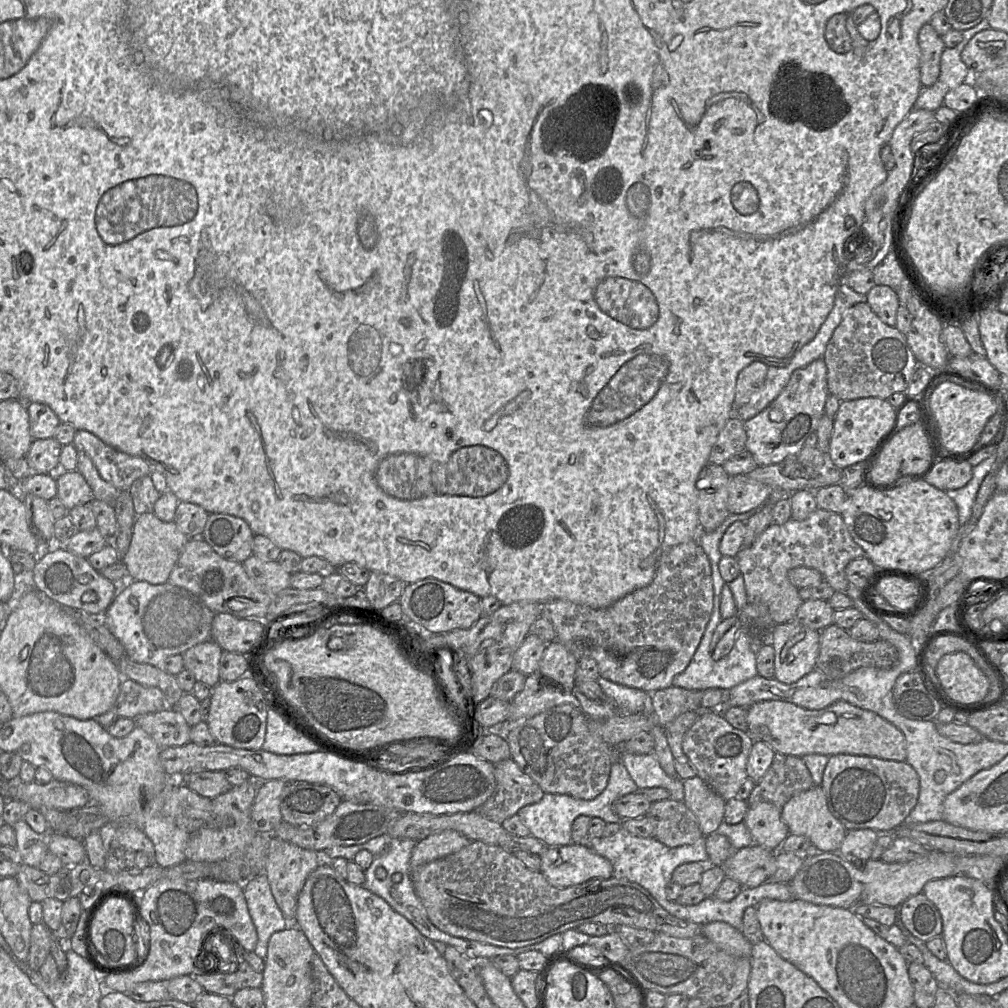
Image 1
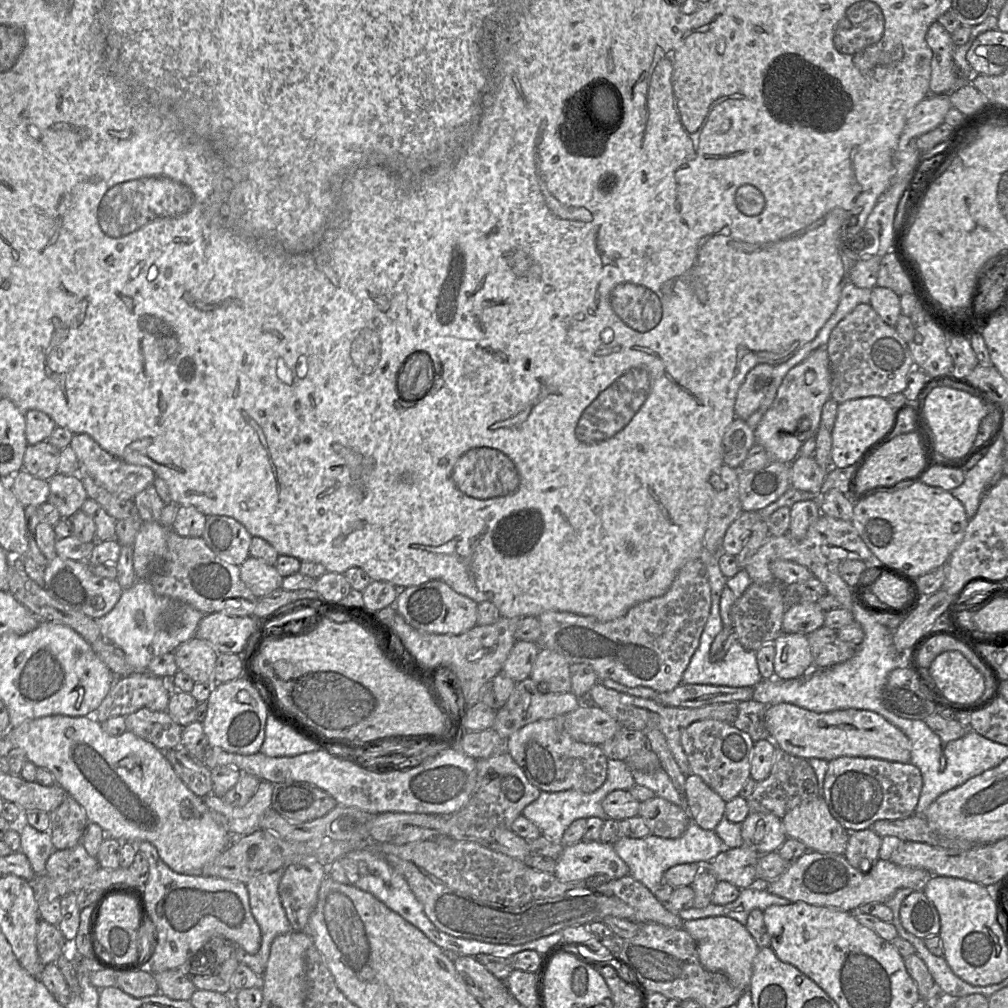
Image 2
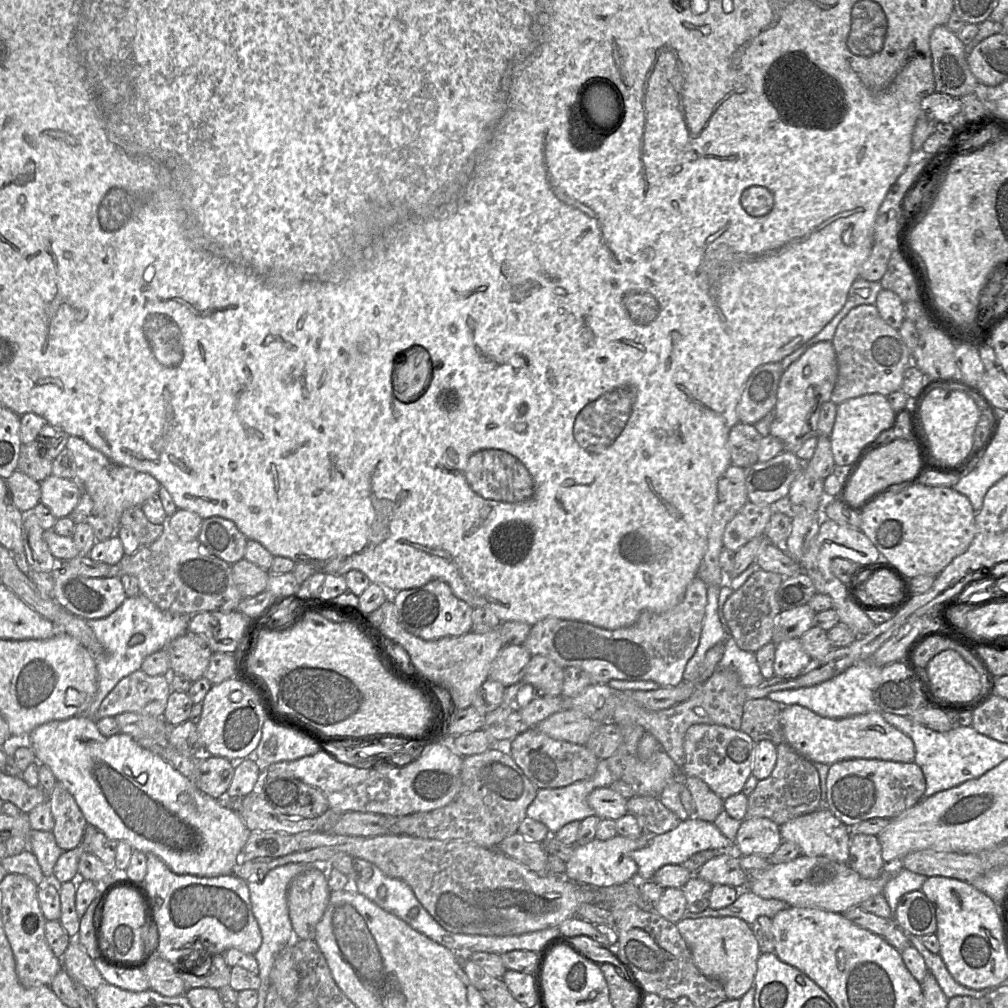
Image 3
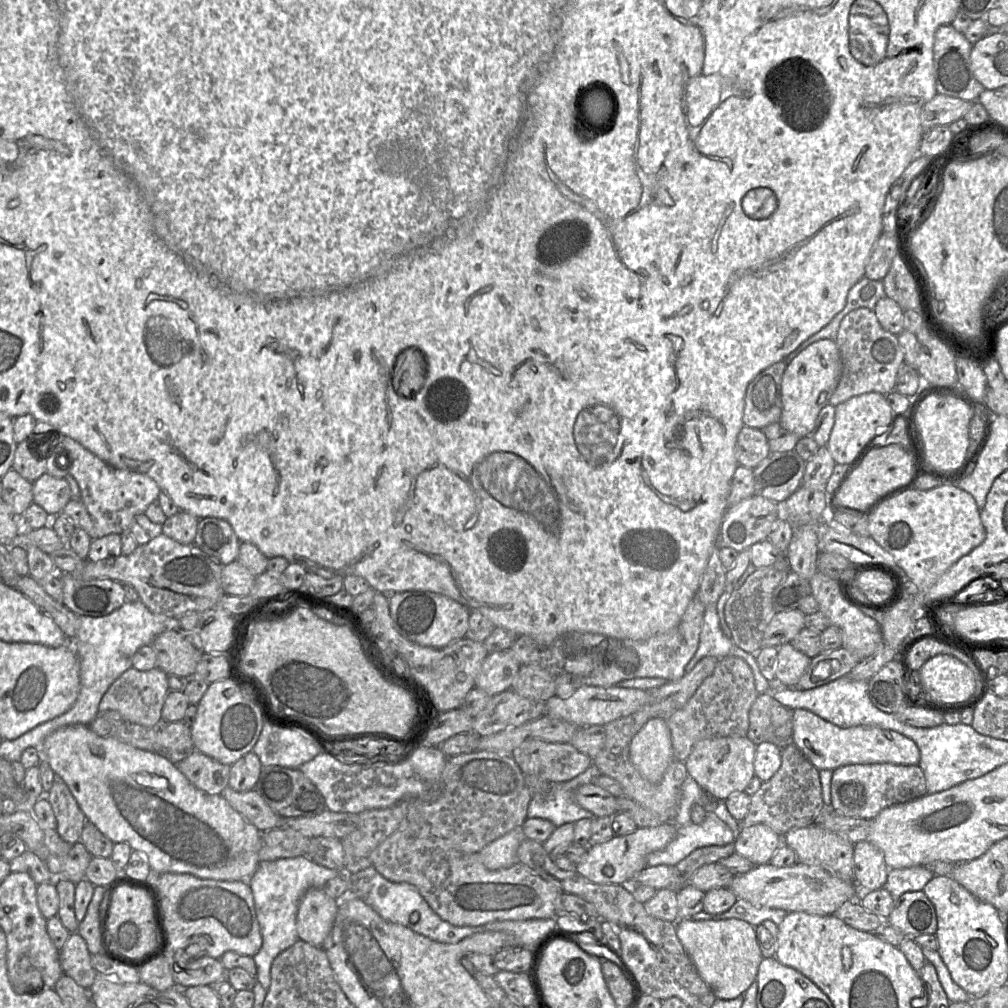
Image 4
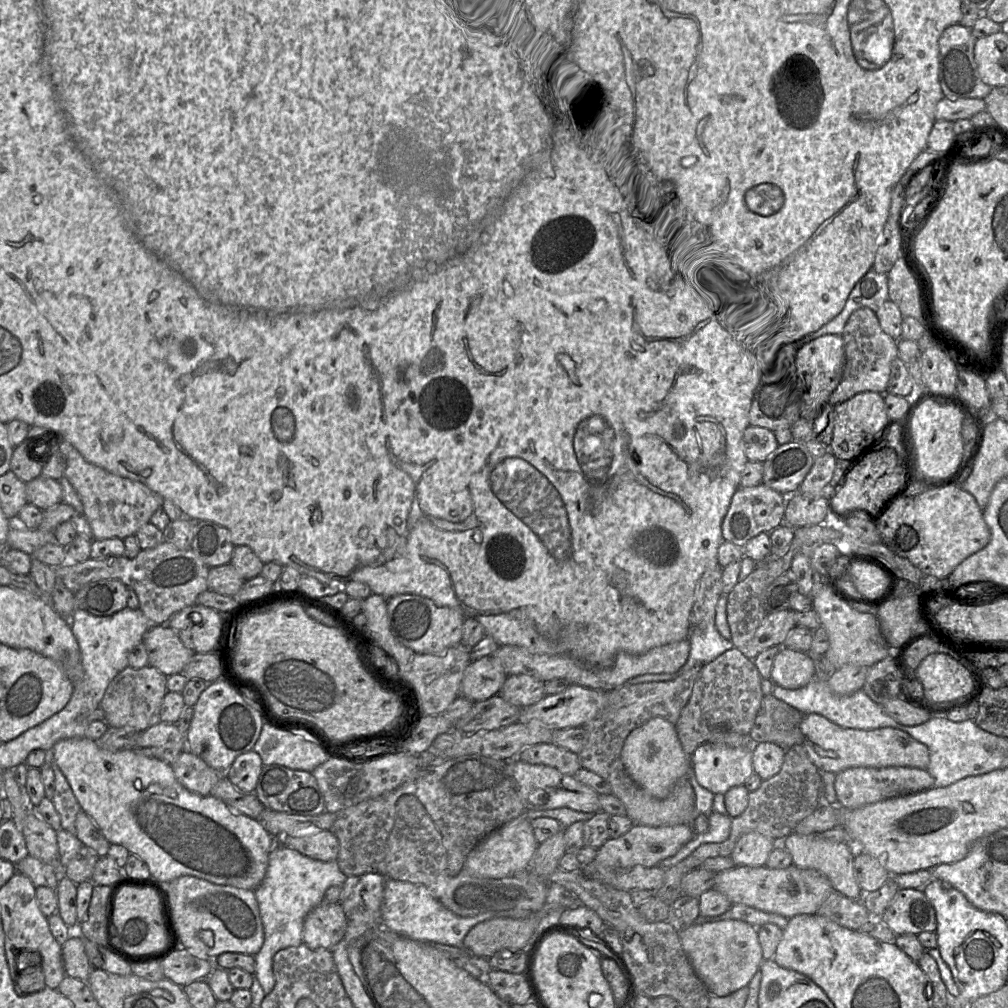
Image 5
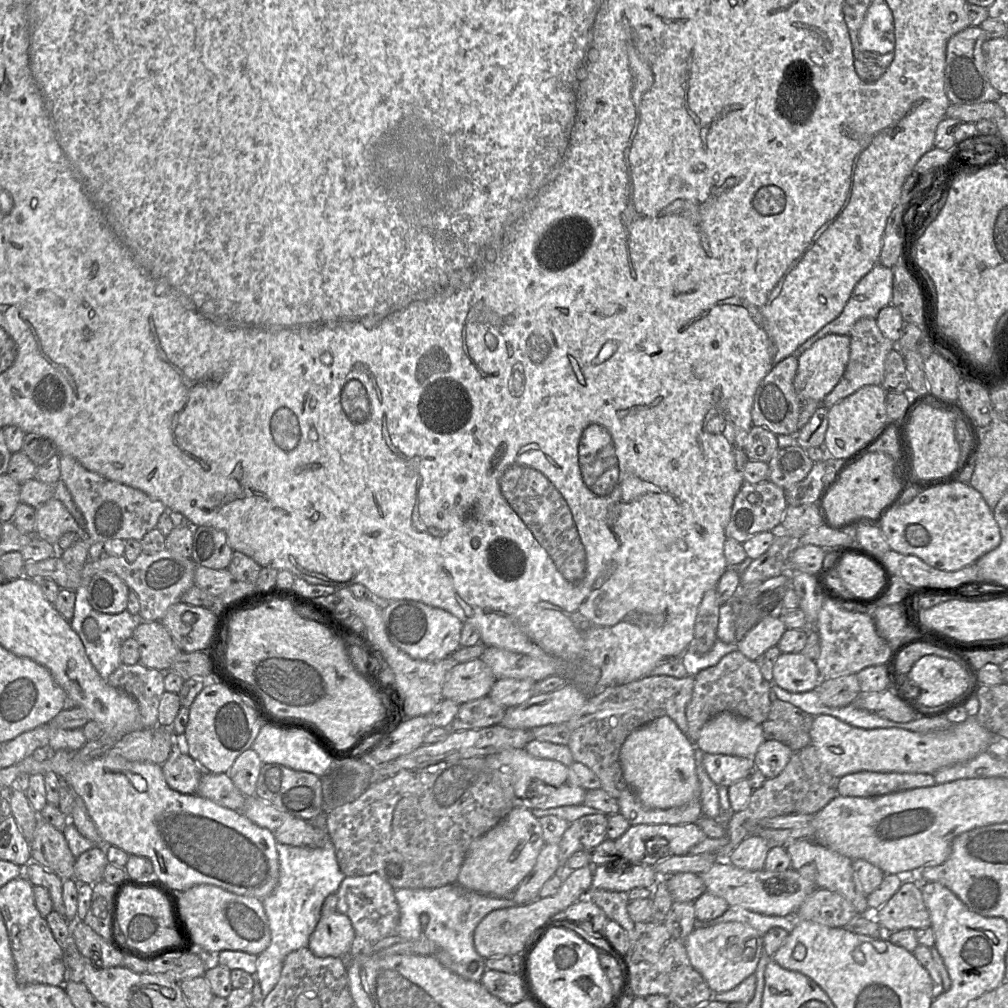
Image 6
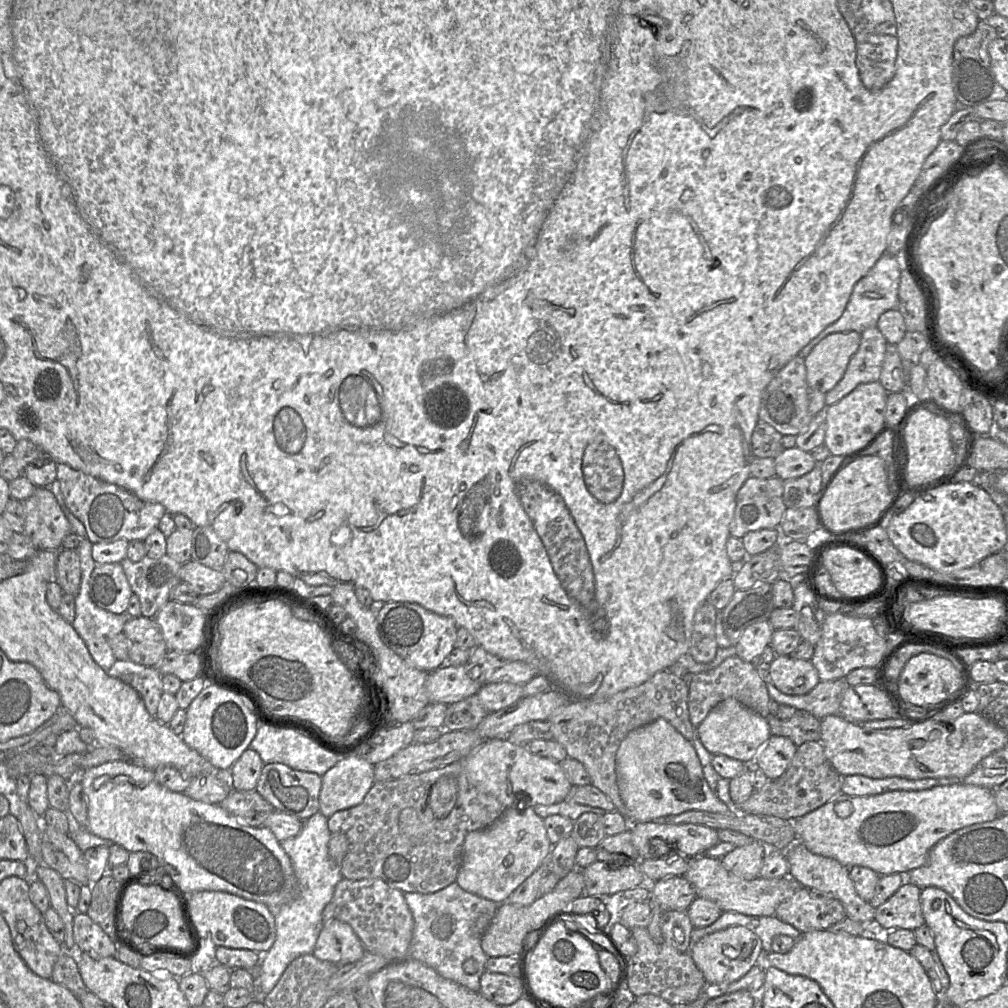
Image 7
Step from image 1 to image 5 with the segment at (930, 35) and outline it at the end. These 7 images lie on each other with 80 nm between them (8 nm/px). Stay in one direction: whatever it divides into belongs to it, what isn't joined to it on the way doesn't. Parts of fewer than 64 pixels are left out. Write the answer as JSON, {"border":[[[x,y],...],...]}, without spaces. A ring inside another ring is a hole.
{"border":[[[960,24],[947,27],[939,39],[939,82],[943,95],[951,100],[959,98],[984,99],[993,89],[981,79],[974,58],[977,38],[970,28]]]}

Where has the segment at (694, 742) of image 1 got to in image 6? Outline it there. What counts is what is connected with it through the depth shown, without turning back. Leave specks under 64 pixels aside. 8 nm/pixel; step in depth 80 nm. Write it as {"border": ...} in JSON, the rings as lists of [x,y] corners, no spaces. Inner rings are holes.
{"border":[[[704,753],[702,764],[718,787],[729,787],[739,780],[746,779],[755,768],[753,759],[725,754]]]}

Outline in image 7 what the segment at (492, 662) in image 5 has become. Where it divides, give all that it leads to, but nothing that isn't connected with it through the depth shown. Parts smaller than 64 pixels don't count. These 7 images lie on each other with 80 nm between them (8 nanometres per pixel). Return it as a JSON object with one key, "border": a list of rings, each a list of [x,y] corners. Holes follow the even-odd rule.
{"border":[[[443,665],[429,672],[425,685],[430,702],[447,705],[477,694],[482,686],[468,675],[464,665]]]}

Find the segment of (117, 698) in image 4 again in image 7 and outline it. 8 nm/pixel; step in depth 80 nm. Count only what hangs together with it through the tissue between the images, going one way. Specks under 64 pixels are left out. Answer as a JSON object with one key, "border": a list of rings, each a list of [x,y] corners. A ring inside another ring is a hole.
{"border":[[[116,659],[107,671],[108,675],[118,678],[133,687],[142,698],[150,715],[156,717],[157,707],[162,695],[162,674],[154,667],[142,666],[130,660]]]}

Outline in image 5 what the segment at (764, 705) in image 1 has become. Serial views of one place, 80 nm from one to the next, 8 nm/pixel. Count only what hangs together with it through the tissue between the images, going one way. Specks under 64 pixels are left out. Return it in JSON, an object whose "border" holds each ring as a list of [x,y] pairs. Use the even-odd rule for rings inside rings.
{"border":[[[816,713],[805,714],[800,728],[803,734],[802,746],[819,771],[837,774],[853,767],[927,769],[929,765],[927,746],[898,729],[888,727],[874,730],[842,728]]]}

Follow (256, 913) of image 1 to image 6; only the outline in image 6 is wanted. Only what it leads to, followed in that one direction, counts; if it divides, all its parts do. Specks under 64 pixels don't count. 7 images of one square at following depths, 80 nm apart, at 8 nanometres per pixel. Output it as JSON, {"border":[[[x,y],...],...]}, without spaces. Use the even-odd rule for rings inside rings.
{"border":[[[330,840],[320,848],[276,844],[279,856],[279,879],[271,895],[262,900],[268,919],[271,941],[257,956],[255,975],[260,983],[262,996],[267,996],[279,981],[286,956],[308,942],[320,917],[324,900],[336,893],[345,879],[339,868],[335,846]]]}

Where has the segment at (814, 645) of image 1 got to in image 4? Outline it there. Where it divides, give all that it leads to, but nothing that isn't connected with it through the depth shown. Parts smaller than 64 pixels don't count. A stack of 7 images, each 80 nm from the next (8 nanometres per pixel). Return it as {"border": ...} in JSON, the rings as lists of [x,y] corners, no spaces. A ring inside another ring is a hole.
{"border":[[[785,643],[778,648],[775,665],[775,680],[780,687],[794,687],[805,670],[811,658],[795,649],[791,643]]]}

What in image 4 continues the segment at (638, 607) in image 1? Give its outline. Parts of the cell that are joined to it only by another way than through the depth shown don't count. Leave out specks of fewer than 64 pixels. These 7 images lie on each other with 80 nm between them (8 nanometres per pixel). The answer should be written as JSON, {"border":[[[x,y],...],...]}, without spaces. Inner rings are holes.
{"border":[[[695,595],[677,626],[645,640],[617,639],[589,632],[572,632],[560,636],[551,644],[544,645],[524,635],[517,637],[509,650],[521,665],[535,664],[553,675],[570,673],[578,677],[583,685],[610,687],[623,680],[646,677],[664,678],[668,682],[677,681],[684,676],[685,667],[698,648],[705,608],[699,597]]]}

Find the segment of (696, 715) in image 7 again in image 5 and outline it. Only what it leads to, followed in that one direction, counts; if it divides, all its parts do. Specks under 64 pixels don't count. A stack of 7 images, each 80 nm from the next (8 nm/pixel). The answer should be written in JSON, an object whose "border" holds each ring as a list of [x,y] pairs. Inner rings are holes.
{"border":[[[736,647],[702,666],[687,704],[681,710],[675,729],[684,752],[690,757],[701,744],[708,742],[709,733],[716,726],[725,726],[748,735],[761,706],[764,694],[761,675],[753,660]]]}

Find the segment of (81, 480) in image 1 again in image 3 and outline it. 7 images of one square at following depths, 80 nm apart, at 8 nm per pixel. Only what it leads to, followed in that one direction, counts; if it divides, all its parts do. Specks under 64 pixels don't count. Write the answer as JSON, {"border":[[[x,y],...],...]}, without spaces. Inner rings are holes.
{"border":[[[53,474],[40,482],[40,503],[44,504],[58,519],[70,516],[82,496],[82,488],[75,479]]]}

